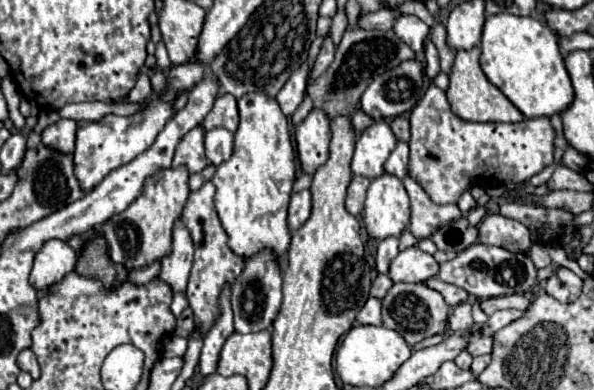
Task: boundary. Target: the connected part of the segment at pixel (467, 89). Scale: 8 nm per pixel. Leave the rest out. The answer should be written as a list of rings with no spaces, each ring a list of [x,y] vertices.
[[[472,47],[470,51],[456,51],[450,85],[446,89],[452,111],[466,121],[522,121],[524,115],[506,99],[506,95],[494,87],[480,67],[480,47]]]

